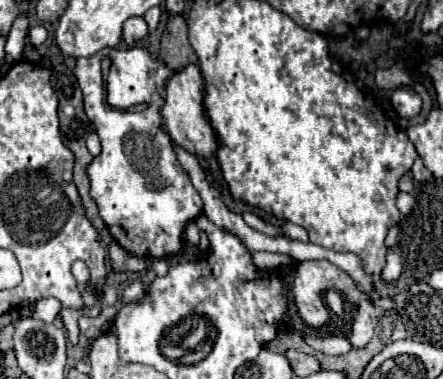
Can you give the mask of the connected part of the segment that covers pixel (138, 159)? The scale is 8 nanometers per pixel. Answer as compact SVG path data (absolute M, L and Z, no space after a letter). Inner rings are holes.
M97 55L85 59L77 59L75 75L79 79L81 91L83 91L83 103L85 113L89 121L93 123L99 141L101 141L101 153L91 159L87 165L87 177L91 181L91 197L97 203L99 215L103 223L107 225L111 237L129 251L129 255L147 257L147 259L163 259L169 255L179 255L183 249L183 231L189 221L195 221L203 211L203 201L193 187L189 175L177 161L177 155L173 151L173 143L169 135L163 131L163 117L161 117L161 105L163 97L155 99L153 105L149 105L141 112L129 112L125 109L115 109L105 103L104 78Z

